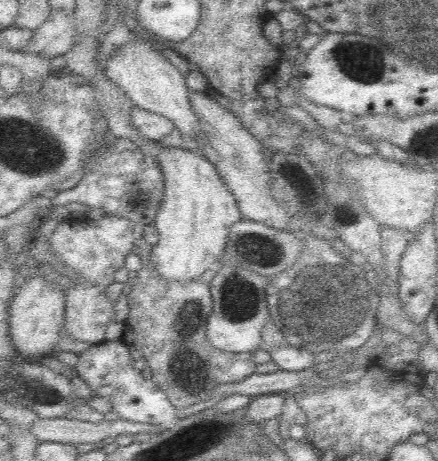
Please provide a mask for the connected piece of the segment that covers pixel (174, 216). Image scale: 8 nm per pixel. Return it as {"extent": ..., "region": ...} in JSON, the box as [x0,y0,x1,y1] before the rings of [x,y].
{"extent":[149,147,242,283],"region":[[[167,147],[157,153],[157,159],[165,175],[165,195],[155,219],[154,227],[158,229],[158,242],[155,246],[149,247],[150,258],[159,275],[171,283],[179,279],[187,279],[187,281],[197,279],[209,269],[211,263],[219,259],[229,239],[229,229],[242,219],[242,215],[235,196],[228,190],[228,185],[221,179],[220,173],[217,173],[216,165],[213,165],[203,153],[199,155],[198,147],[197,151]]]}

